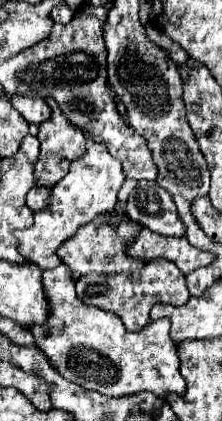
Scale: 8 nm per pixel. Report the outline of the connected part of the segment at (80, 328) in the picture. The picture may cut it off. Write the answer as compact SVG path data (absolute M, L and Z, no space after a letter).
M66 265L46 269L42 273L42 285L48 301L48 319L42 325L28 327L28 331L64 379L78 383L84 389L100 391L108 397L132 395L140 391L152 391L158 397L164 397L166 393L184 395L186 387L180 375L176 343L168 335L170 321L160 319L158 323L148 323L136 333L126 331L118 315L86 305L76 297L74 277Z

